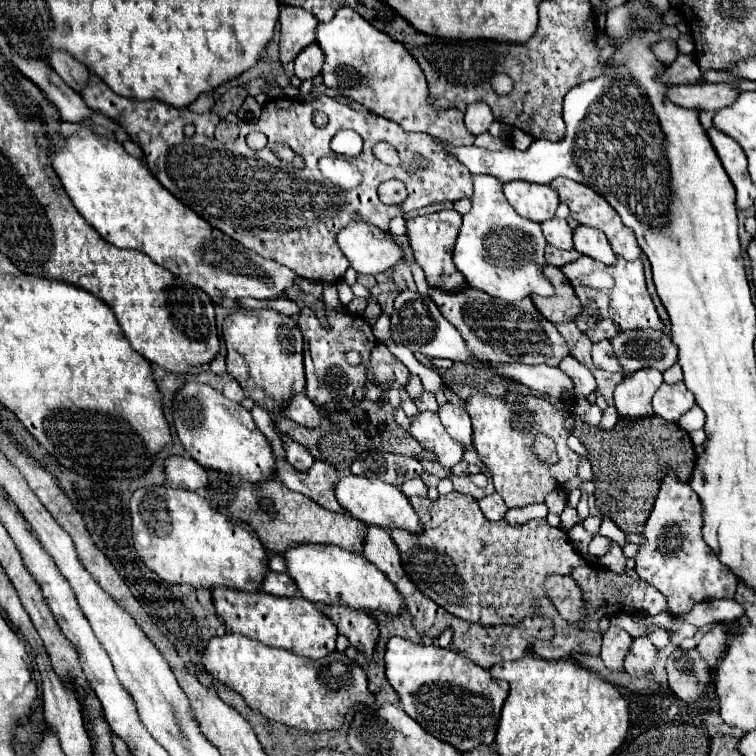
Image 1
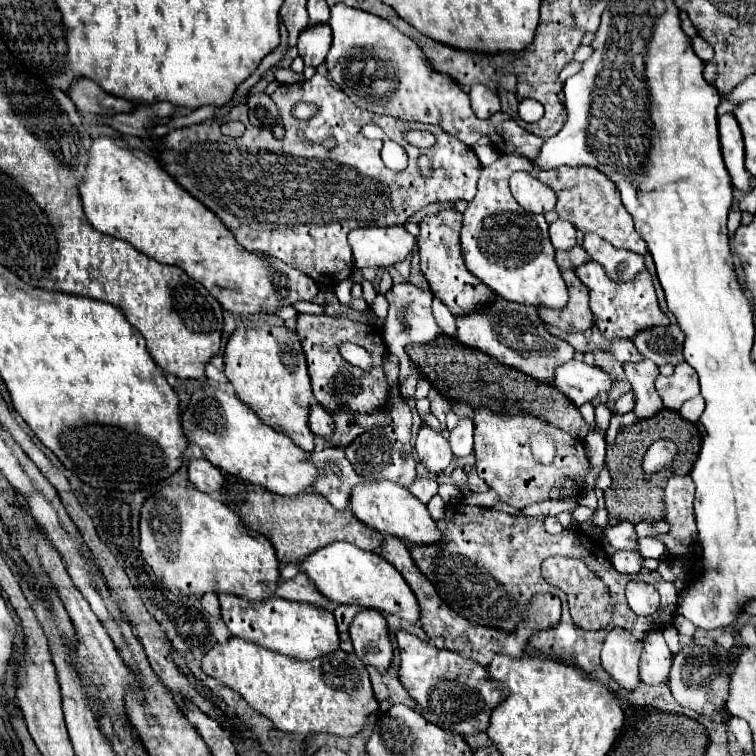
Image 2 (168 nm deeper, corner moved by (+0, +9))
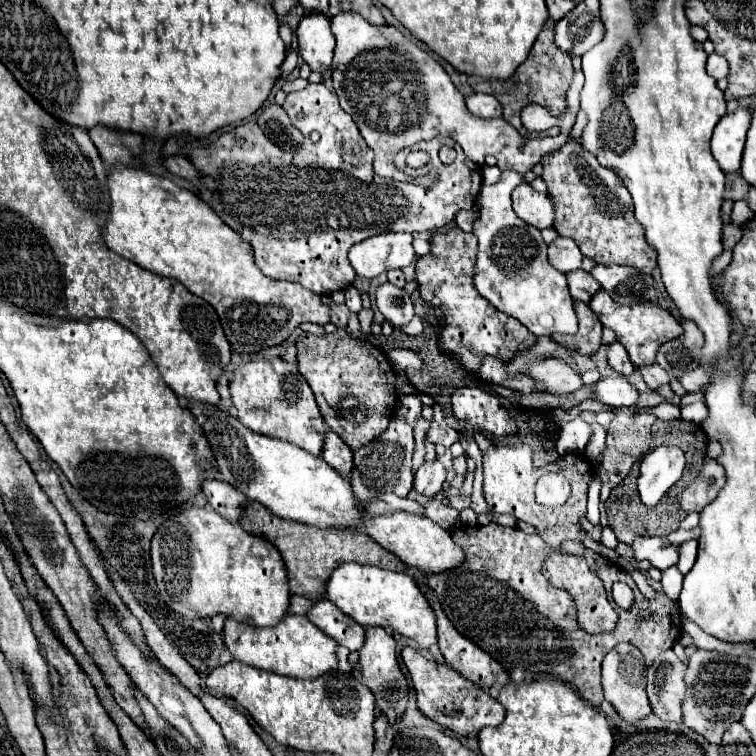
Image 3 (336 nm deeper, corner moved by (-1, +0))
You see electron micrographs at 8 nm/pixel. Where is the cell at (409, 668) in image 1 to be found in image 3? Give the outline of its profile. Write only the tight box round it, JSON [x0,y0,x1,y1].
[402,646,506,736]

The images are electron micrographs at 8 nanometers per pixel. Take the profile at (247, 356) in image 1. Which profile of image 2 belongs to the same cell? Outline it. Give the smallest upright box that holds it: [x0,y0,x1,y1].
[225,325,315,451]

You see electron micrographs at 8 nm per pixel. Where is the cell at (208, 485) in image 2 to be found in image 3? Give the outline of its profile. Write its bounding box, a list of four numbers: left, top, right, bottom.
[202,480,248,522]

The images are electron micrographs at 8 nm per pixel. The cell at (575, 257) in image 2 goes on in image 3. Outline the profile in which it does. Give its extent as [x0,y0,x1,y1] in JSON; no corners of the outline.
[566,270,600,302]

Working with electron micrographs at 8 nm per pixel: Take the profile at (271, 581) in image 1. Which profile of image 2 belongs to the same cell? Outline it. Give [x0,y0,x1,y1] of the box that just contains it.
[277,573,333,609]

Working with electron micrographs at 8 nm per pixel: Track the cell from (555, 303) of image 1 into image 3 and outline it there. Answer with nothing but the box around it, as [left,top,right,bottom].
[550,300,602,354]

